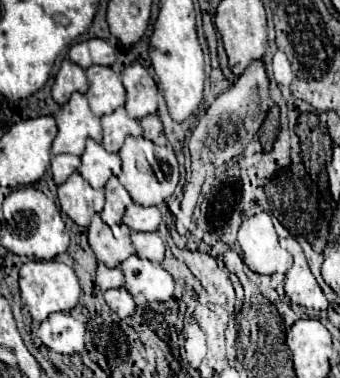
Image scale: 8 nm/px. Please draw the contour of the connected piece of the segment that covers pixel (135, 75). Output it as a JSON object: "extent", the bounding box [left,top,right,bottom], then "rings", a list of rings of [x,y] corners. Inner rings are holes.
{"extent":[121,62,159,120],"rings":[[[139,62],[127,66],[121,80],[127,90],[125,110],[129,112],[131,118],[139,120],[147,114],[157,112],[157,94],[159,94],[157,84]]]}

